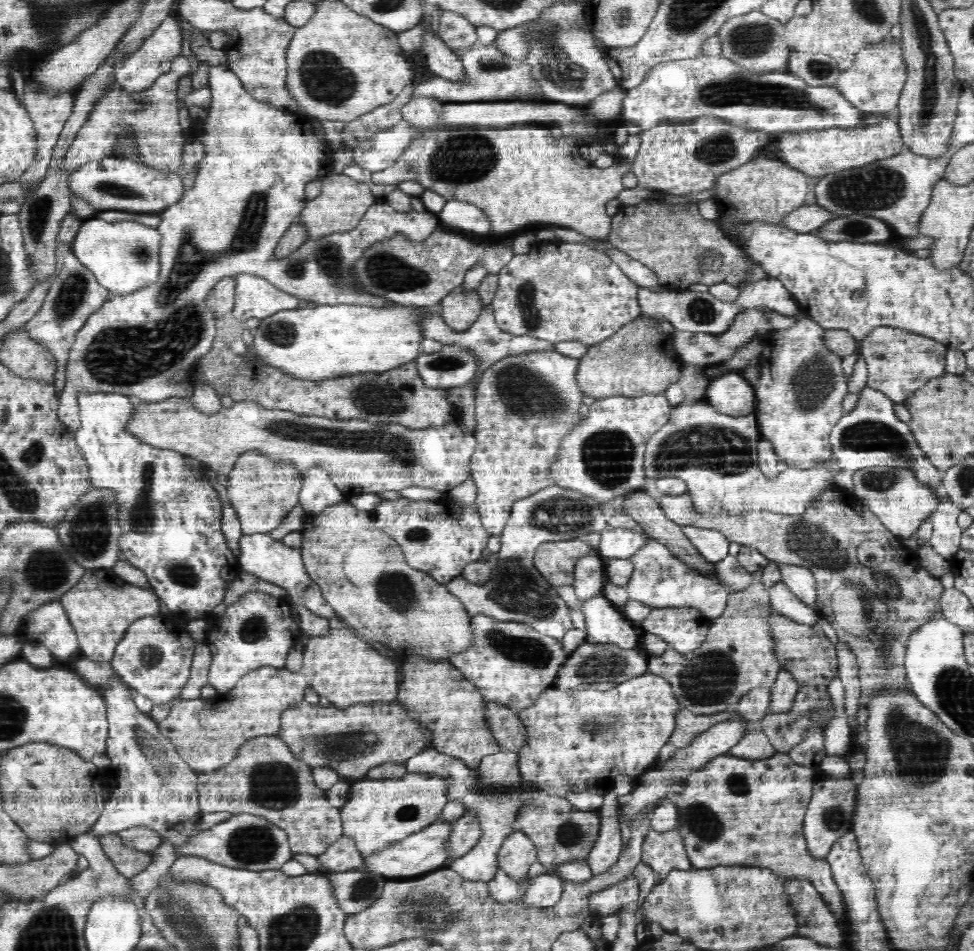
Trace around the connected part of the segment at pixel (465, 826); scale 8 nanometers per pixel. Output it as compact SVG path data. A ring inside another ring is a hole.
M466 812L452 824L452 832L448 838L448 855L450 855L448 863L470 852L478 838L479 823L475 820L473 813Z

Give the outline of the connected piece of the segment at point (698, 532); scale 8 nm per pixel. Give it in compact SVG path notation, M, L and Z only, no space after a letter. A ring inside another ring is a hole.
M681 526L682 533L690 539L690 543L696 548L708 562L717 563L728 556L728 545L730 541L718 532L718 530L708 528L698 528L697 526Z

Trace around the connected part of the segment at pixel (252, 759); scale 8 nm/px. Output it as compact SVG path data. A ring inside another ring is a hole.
M258 736L244 742L234 760L213 772L196 772L199 810L206 812L230 812L232 815L252 814L266 818L286 832L292 856L324 854L329 846L343 836L341 809L334 808L326 799L327 790L318 788L312 777L312 767L298 760L286 742L278 736Z

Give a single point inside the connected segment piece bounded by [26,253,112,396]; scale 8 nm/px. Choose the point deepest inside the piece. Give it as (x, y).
(74, 296)

